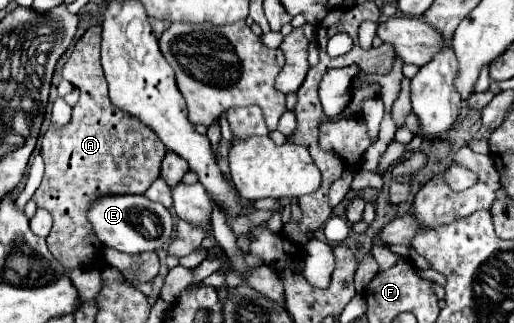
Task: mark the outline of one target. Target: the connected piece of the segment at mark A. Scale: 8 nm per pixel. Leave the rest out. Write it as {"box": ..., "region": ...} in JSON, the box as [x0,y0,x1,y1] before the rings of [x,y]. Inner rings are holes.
{"box":[34,25,166,271],"region":[[[100,25],[90,27],[68,57],[62,77],[80,89],[80,99],[72,107],[70,123],[60,131],[50,127],[40,143],[46,173],[34,199],[38,207],[48,209],[54,217],[54,227],[46,241],[50,253],[66,271],[76,267],[90,269],[102,259],[104,247],[86,219],[90,203],[108,193],[144,193],[160,177],[160,165],[166,155],[164,143],[154,137],[150,127],[110,103],[108,83],[100,65],[100,35]]]}

